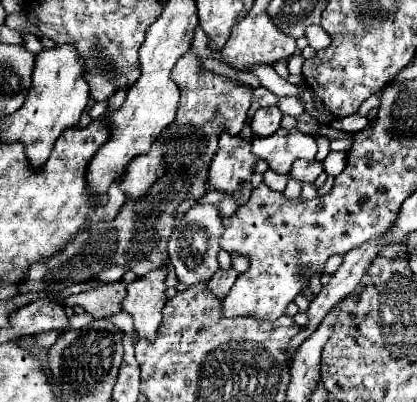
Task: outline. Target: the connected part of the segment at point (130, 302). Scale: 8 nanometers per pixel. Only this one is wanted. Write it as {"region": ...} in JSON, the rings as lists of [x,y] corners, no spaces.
{"region":[[[160,267],[128,283],[128,293],[122,301],[122,311],[132,315],[138,339],[154,341],[156,337],[156,329],[162,321],[162,309],[166,305],[166,273],[168,269]]]}

